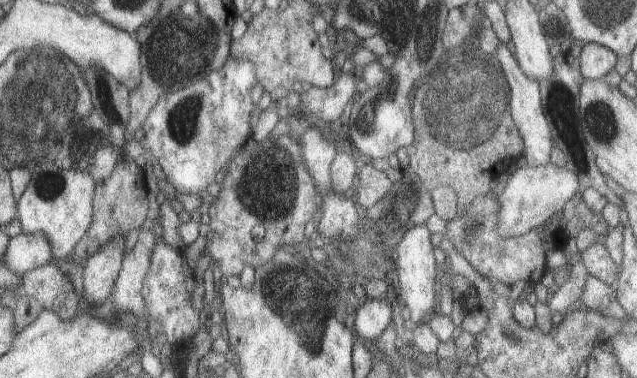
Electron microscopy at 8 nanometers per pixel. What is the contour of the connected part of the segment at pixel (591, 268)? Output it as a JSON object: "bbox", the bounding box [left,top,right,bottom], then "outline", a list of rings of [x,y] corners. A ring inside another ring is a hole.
{"bbox":[581,244,619,286],"outline":[[[591,244],[589,248],[585,248],[585,252],[581,252],[581,262],[589,276],[595,276],[607,286],[615,284],[619,276],[619,266],[609,258],[603,244]]]}

